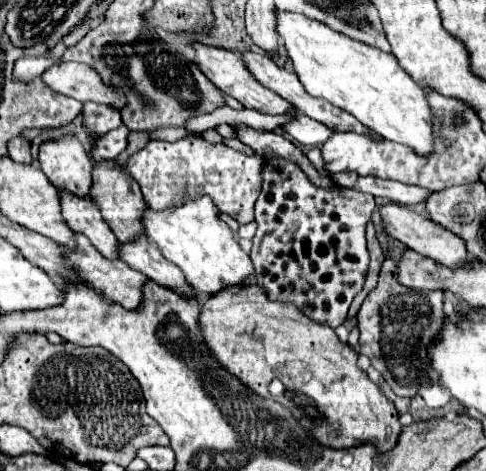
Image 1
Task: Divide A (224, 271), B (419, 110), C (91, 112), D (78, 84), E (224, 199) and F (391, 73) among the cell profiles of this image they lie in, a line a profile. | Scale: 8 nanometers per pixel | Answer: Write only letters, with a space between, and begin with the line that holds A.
A
B F
C
D
E

